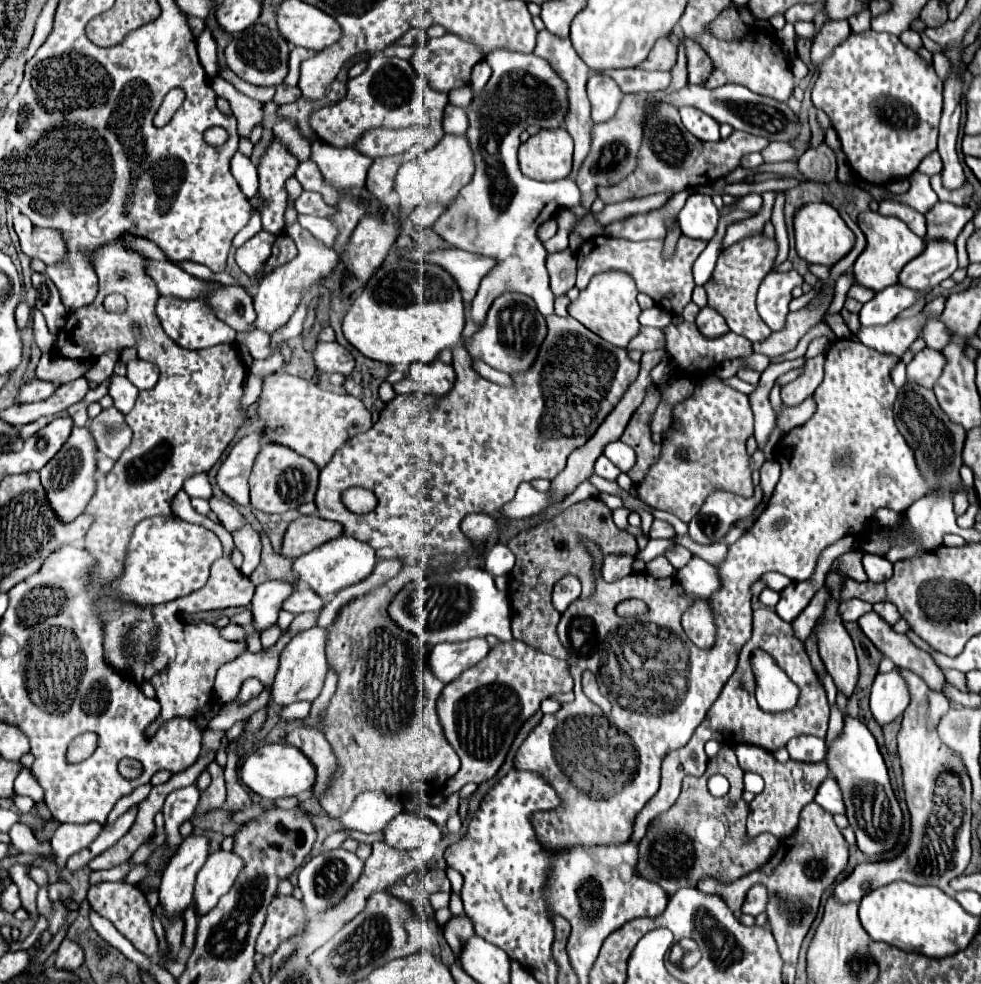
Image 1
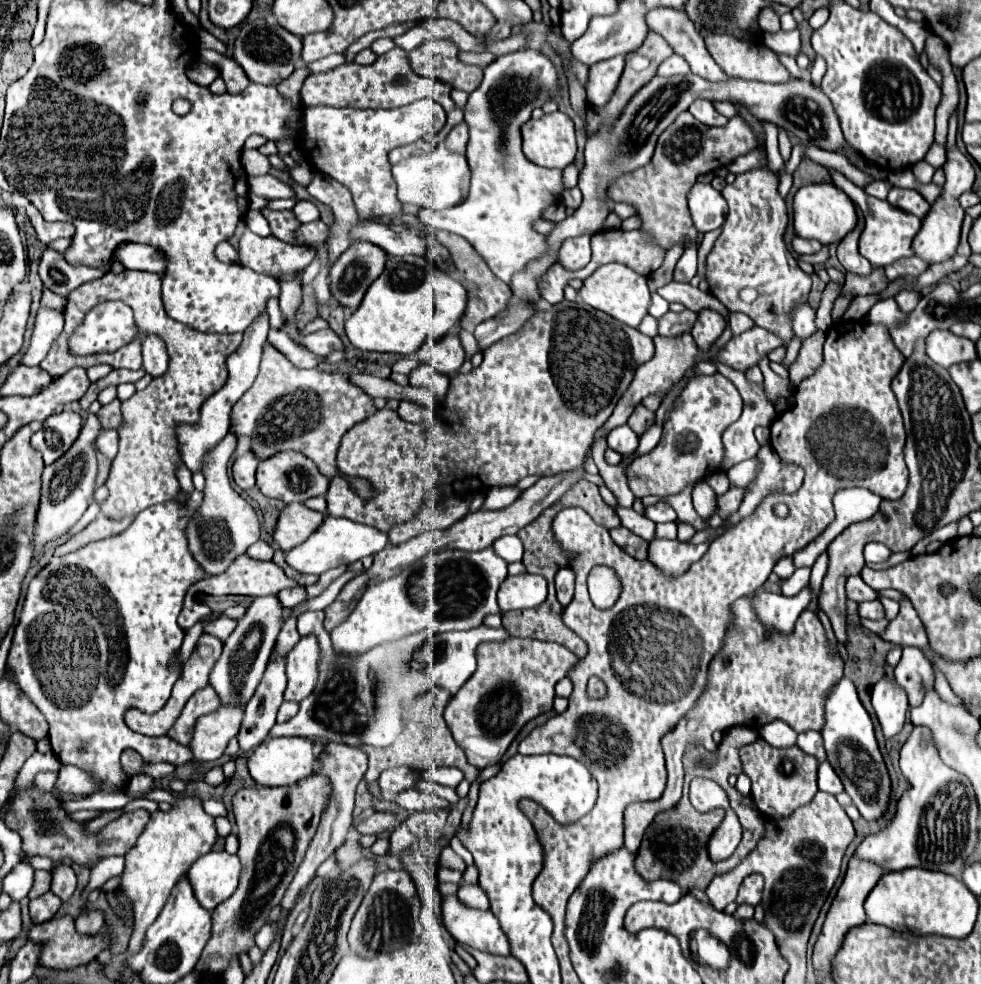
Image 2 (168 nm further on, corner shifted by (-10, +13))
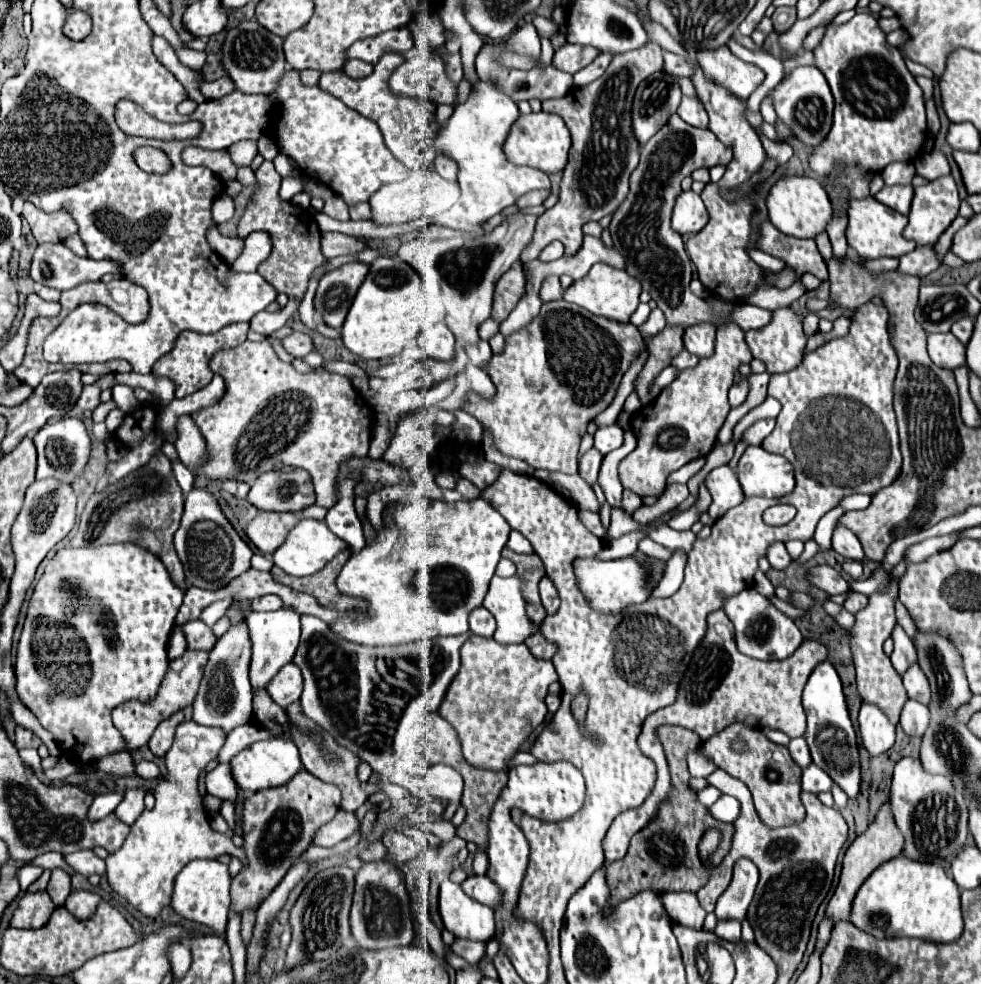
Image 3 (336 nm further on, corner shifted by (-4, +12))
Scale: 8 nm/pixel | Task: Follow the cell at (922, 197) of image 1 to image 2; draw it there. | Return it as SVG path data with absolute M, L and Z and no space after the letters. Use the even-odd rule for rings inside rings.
M932 144L924 160L926 160L928 164L932 164L934 168L940 168L940 166L946 162L946 150L944 150L942 146L938 146L938 144Z

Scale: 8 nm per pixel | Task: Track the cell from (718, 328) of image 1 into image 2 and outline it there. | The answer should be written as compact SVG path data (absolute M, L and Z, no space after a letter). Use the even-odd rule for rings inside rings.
M702 310L698 314L698 320L694 322L690 334L692 338L696 338L696 346L700 348L700 352L708 352L708 348L720 338L724 326L724 318L714 310Z

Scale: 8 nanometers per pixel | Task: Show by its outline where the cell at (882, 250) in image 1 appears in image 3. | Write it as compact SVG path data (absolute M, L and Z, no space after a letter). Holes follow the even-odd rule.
M874 197L864 199L852 199L848 207L848 245L862 257L862 259L878 259L878 257L902 257L916 249L912 241L906 241L902 237L902 231L906 227L908 219L900 213L894 213L886 205L878 203Z

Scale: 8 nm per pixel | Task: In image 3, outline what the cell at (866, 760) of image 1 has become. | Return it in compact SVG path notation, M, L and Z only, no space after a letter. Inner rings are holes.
M826 661L814 669L810 675L802 705L808 715L808 729L806 729L806 741L812 753L812 761L824 769L832 781L848 795L848 799L858 799L860 787L862 787L862 769L860 769L860 753L858 753L858 737L854 731L854 725L850 721L846 697L842 693L842 681L836 673L836 669Z

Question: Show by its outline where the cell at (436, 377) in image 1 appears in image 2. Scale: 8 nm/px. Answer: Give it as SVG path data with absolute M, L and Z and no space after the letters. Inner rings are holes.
M448 332L440 340L426 340L426 344L418 350L420 362L432 364L438 372L452 376L464 364L466 352L460 344L456 332Z

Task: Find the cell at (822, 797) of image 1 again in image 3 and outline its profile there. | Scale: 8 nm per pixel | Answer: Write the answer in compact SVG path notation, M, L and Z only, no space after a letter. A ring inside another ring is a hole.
M808 765L802 773L802 789L810 791L810 793L822 793L822 791L830 791L834 785L834 781L818 767L818 765Z

